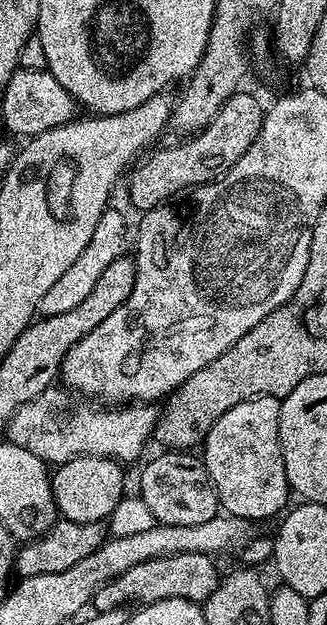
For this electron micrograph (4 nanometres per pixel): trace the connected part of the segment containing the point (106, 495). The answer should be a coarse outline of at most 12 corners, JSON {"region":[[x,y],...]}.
{"region":[[81,455],[53,468],[61,518],[109,520],[126,490],[123,464]]}

